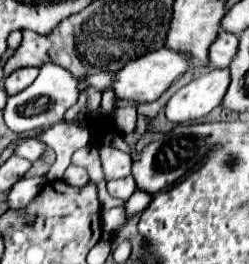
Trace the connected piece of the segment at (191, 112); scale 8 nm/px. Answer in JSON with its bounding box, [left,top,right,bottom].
[166,69,230,123]

